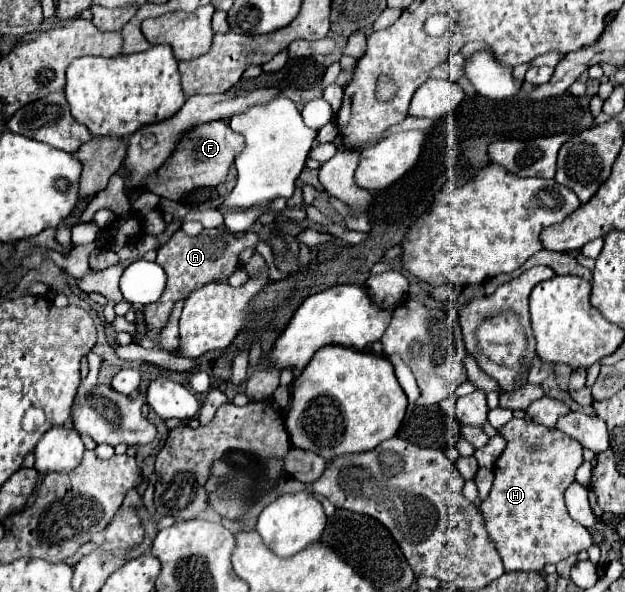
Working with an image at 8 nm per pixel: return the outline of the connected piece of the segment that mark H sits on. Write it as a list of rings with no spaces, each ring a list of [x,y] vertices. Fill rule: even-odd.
[[[511,419],[499,433],[507,439],[507,447],[495,461],[495,481],[479,509],[485,515],[489,537],[497,543],[505,571],[539,571],[547,563],[587,551],[593,543],[591,533],[569,519],[563,503],[563,493],[583,463],[579,441],[575,443],[559,429],[547,429],[529,419]]]

